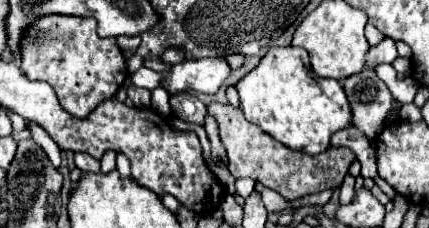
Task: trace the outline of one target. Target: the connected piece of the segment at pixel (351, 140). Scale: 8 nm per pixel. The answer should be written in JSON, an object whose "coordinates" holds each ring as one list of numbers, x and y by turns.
{"coordinates":[[349,126,345,130,339,130,331,136,331,146,347,146,351,148,357,160,361,164,361,176,371,178,381,188,386,195,393,199,398,194,387,182,381,179,377,172,375,158,375,142,369,140,361,130,355,126]]}

